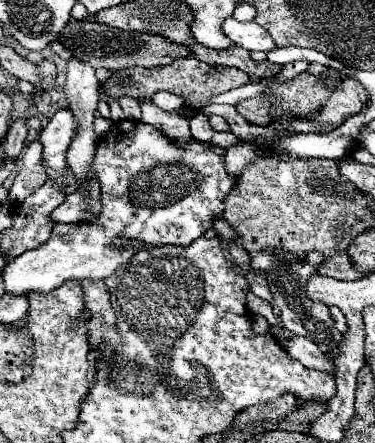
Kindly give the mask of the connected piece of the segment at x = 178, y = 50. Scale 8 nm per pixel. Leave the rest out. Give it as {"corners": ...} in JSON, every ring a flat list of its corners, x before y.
{"corners":[[72,19,66,27,64,33,60,35,60,43,80,61,90,63,94,69,106,67,110,71,126,69,126,67,162,67,168,65,176,59,188,57,190,47,182,43,174,43,164,39,162,35,152,35,152,33,134,33,134,31,122,31,116,27,108,27,102,23,94,21,76,21]]}

